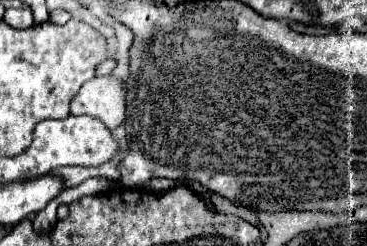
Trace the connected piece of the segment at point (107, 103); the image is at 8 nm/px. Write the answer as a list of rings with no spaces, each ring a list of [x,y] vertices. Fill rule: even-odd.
[[[93,77],[71,101],[71,115],[89,115],[115,129],[125,119],[125,91],[115,77]]]

